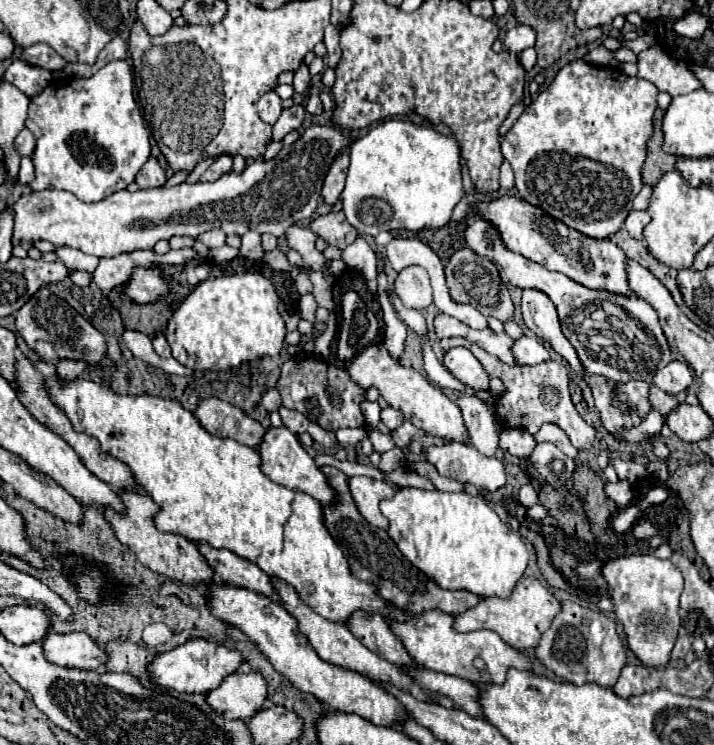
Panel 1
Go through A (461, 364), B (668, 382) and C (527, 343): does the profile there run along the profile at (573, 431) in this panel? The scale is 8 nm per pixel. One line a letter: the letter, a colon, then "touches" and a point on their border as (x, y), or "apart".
A: touches (474, 356)
B: apart
C: touches (535, 364)

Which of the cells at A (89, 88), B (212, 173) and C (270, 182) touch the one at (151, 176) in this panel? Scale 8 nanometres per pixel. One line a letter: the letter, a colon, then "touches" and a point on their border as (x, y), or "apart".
A: touches (141, 166)
B: apart
C: touches (151, 188)

